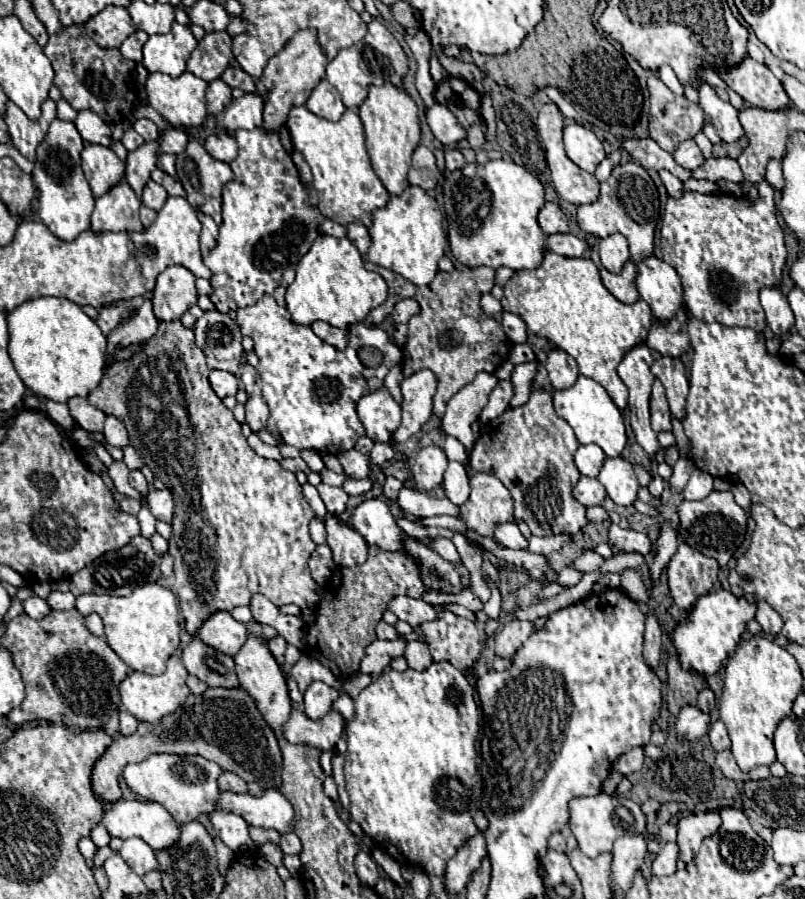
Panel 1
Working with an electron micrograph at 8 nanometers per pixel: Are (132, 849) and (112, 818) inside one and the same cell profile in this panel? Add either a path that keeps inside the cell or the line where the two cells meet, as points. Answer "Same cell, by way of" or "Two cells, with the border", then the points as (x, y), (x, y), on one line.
Two cells, with the border (122, 841), (138, 837), (143, 839), (156, 852)

